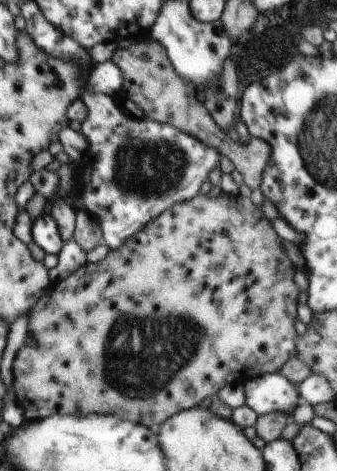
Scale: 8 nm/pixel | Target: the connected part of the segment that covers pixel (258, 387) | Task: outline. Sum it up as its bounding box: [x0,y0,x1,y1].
[245,372,301,417]

